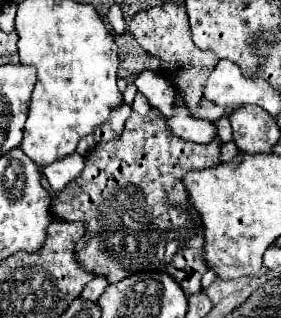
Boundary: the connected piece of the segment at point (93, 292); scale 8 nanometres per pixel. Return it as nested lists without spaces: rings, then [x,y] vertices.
[[[97,276],[97,278],[93,278],[93,280],[87,284],[87,288],[81,292],[81,296],[87,298],[87,300],[95,300],[95,298],[99,298],[99,296],[103,294],[103,290],[107,288],[107,284],[109,284],[107,276]]]

